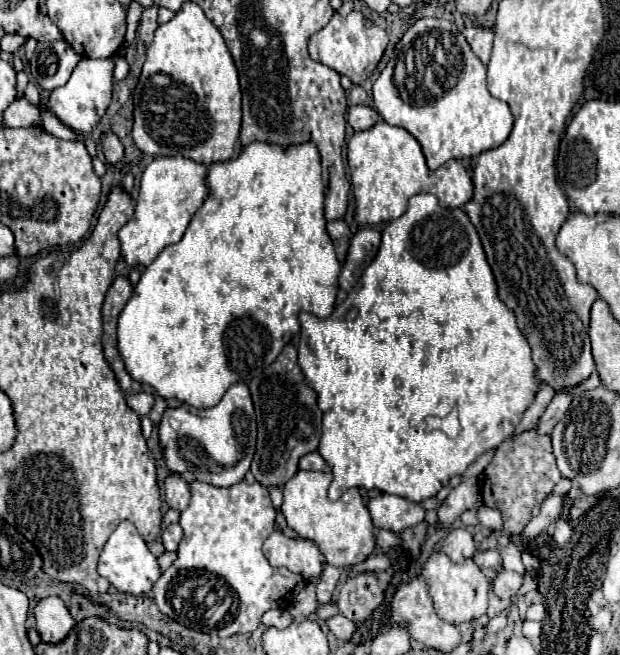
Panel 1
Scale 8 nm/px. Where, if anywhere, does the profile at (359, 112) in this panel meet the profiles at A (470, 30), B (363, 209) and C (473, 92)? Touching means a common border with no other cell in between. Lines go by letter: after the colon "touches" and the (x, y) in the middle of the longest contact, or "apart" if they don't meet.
A: apart
B: touches (369, 127)
C: touches (376, 110)

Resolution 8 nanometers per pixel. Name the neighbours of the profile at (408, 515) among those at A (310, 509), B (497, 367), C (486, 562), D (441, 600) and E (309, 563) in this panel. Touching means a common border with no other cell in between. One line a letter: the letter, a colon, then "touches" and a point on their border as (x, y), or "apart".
A: touches (370, 515)
B: touches (400, 496)
C: apart
D: apart
E: apart

